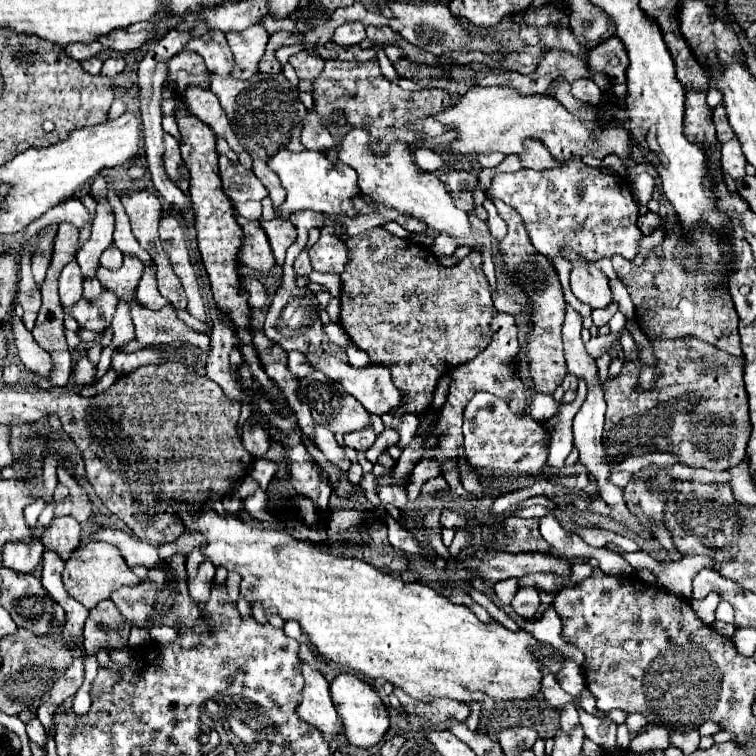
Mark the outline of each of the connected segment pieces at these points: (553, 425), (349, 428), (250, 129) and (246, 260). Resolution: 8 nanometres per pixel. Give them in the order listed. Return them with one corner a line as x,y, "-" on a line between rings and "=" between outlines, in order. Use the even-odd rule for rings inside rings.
579,379
576,392
574,402
562,404
558,414
554,414
550,420
546,420
546,428
552,438
550,454
548,454
548,466
552,466
552,468
562,468
572,450
572,418
578,412
578,408
582,406
588,392
584,379
=
312,372
304,378
300,378
298,384
298,398
310,406
312,410
312,418
318,424
328,426
334,434
348,434
354,430
360,430
364,426
370,424
370,416
366,412
366,408
362,408
362,404
358,404
358,400
354,400
354,396
350,396
342,384
330,380
324,372
=
260,72
246,82
234,80
230,76
214,74
212,82
210,82
210,90
218,96
220,106
224,108
224,112
232,124
232,130
238,136
238,142
252,156
252,162
254,162
252,170
266,186
266,190
274,202
274,210
278,210
278,206
282,204
282,198
286,194
284,194
284,188
280,186
278,176
274,176
274,172
266,166
266,160
270,156
274,156
274,152
278,152
280,146
284,148
292,138
300,138
302,120
306,116
306,110
298,96
298,88
292,86
282,72
278,72
278,74
=
236,216
240,228
242,228
242,246
238,252
238,260
242,264
248,264
254,270
266,272
274,266
274,254
270,250
268,238
262,232
258,222
250,222
242,216

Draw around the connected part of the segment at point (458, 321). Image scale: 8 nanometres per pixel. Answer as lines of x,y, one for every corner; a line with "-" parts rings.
382,226
350,236
344,244
350,260
340,274
340,326
350,336
352,344
370,356
372,364
384,364
384,368
390,368
394,386
398,386
406,396
406,404
398,408
398,412
390,414
394,418
402,418
404,414
420,416
430,408
438,380
458,364
478,356
478,352
482,352
492,340
490,320
498,316
498,310
490,298
482,258
478,252
470,252
460,264
446,268
424,244
410,238
402,240

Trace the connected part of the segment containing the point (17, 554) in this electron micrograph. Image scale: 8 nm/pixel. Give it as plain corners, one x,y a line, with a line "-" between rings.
40,524
36,526
36,530
32,530
32,536
34,536
34,544
32,546
22,544
22,542
8,542
2,548
4,566
14,570
14,572
20,572
20,574
34,572
36,566
40,564
42,552
44,552
44,546
40,542
40,534
42,532
44,532
44,528

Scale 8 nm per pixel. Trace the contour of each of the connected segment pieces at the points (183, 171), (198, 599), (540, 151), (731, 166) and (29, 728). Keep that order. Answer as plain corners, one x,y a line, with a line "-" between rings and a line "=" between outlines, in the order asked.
170,134
164,136
164,146
166,146
166,152
164,152
164,168
166,168
166,174
168,178
184,192
188,194
188,178
190,178
190,172
180,156
180,144
176,138
172,138
=
196,548
186,560
188,572
188,594
196,604
202,604
210,598
210,588
214,580
214,566
206,562
206,556
=
536,140
528,142
526,144
526,152
520,154
520,160
522,160
522,166
524,168
530,168
530,170
546,170
546,168
560,168
562,162
554,160
548,150
538,144
=
736,138
728,140
722,144
720,148
720,166
736,180
738,176
744,176
744,166
746,166
746,158
742,156
740,144
=
36,718
36,720
30,720
30,722
26,724
26,732
30,734
30,740
32,740
34,744
38,744
42,750
46,748
46,730
44,730
44,726
40,724
38,718

